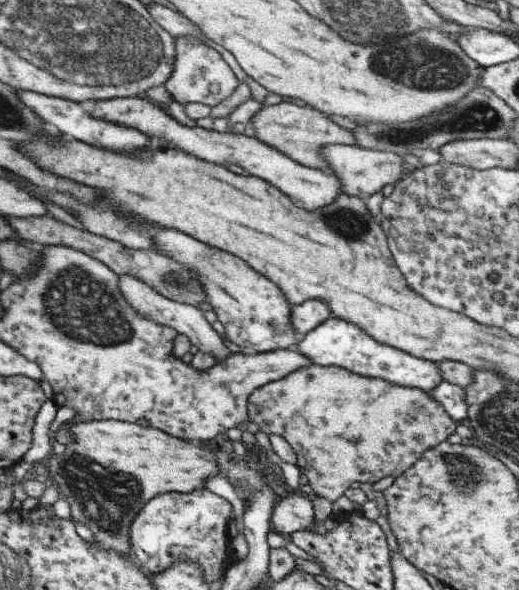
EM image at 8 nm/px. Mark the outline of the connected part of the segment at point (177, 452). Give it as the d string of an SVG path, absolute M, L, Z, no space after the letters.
M108 419L108 420L90 420L90 422L78 422L78 424L72 424L70 426L70 431L72 431L72 444L66 444L64 446L63 453L57 455L53 454L48 459L48 464L46 464L46 470L48 473L46 475L52 478L52 482L56 484L56 490L59 494L58 498L66 499L66 503L70 505L70 514L68 518L70 520L75 520L76 522L82 522L86 525L90 531L94 534L94 541L92 545L98 547L98 549L112 549L117 553L122 553L122 555L128 555L130 559L132 557L132 548L130 548L130 540L128 540L128 526L132 523L132 519L136 516L136 513L140 511L142 505L146 503L147 500L156 496L160 493L165 492L179 492L180 494L186 494L186 492L192 492L192 490L204 489L204 482L212 476L221 476L220 470L216 465L216 456L212 450L208 447L204 447L205 442L193 441L187 439L181 439L175 436L170 436L160 429L150 428L150 427L140 427L135 423L124 422L120 419Z

